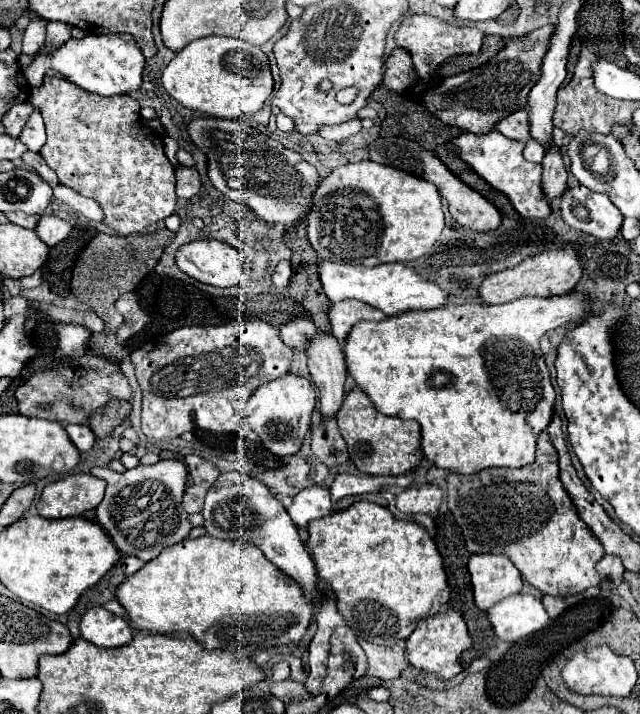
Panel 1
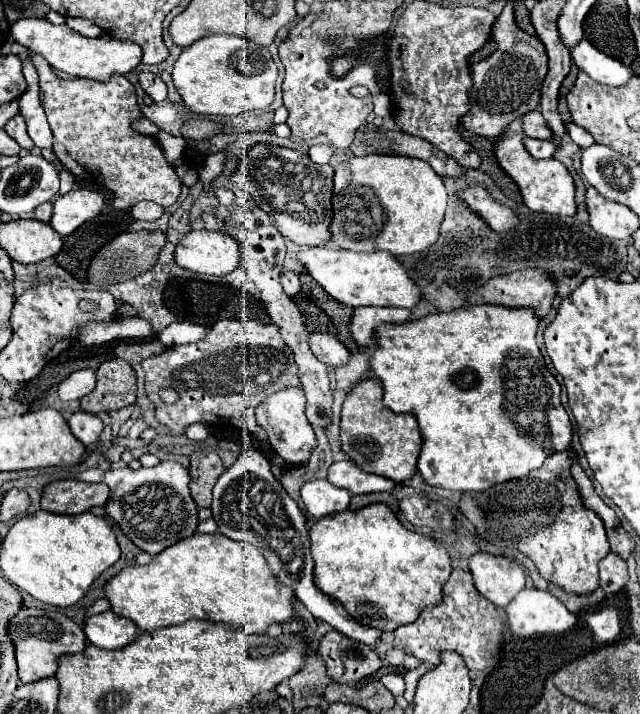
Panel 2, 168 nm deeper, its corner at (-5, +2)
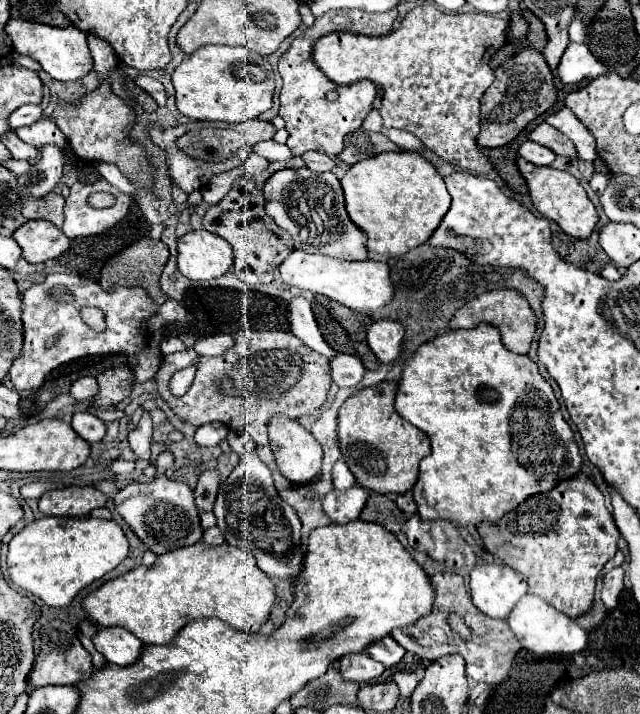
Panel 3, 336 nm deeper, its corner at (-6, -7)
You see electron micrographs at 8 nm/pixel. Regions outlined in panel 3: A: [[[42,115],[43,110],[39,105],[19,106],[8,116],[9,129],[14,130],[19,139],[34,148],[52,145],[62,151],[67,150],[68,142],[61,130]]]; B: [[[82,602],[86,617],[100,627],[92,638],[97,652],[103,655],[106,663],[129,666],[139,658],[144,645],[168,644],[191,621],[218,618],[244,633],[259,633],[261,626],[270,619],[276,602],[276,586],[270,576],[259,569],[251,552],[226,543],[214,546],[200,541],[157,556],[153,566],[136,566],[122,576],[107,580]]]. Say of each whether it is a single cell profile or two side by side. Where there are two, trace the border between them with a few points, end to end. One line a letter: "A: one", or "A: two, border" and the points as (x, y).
A: two, border (41, 117), (39, 116), (28, 125), (19, 126), (14, 130)
B: two, border (100, 628), (110, 625), (126, 627), (144, 644)

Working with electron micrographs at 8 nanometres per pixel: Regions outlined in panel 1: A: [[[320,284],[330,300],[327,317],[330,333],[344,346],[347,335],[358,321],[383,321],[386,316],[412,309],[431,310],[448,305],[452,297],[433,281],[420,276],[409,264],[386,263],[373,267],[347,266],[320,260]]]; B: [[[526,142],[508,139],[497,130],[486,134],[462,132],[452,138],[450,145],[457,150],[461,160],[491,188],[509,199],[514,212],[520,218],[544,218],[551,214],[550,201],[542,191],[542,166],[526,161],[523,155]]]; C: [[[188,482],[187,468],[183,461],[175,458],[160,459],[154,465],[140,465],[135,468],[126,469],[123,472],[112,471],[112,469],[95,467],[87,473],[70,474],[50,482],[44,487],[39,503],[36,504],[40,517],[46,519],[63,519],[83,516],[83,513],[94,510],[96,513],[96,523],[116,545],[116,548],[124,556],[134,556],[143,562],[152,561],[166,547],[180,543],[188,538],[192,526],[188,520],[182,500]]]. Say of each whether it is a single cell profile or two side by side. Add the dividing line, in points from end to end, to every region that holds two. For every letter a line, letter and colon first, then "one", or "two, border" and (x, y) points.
A: two, border (330, 302), (342, 299), (358, 299), (371, 304), (386, 315)
B: one
C: two, border (89, 473), (101, 478), (105, 482), (102, 499), (94, 508)

